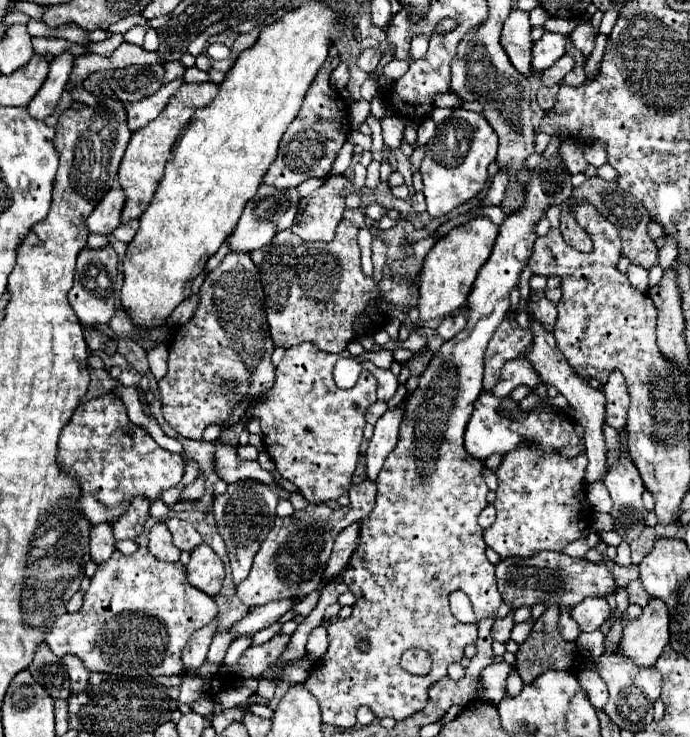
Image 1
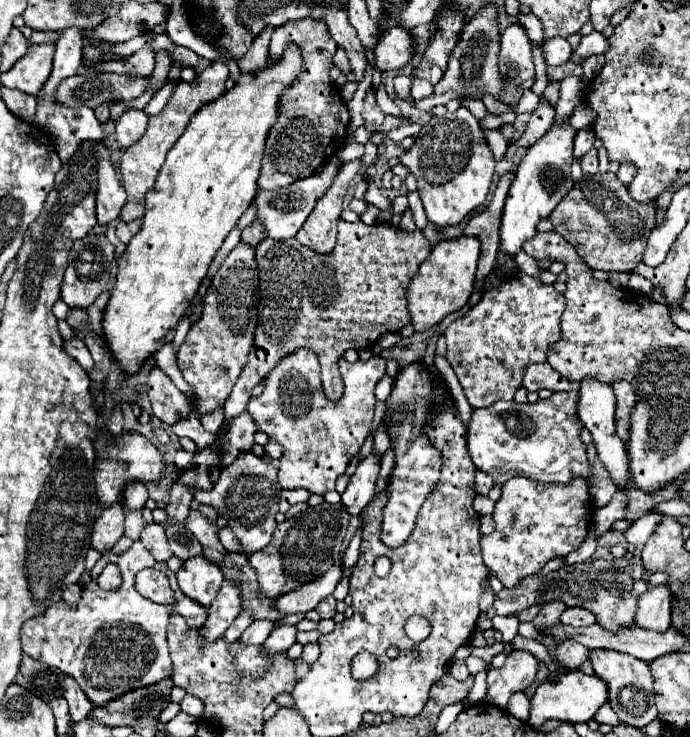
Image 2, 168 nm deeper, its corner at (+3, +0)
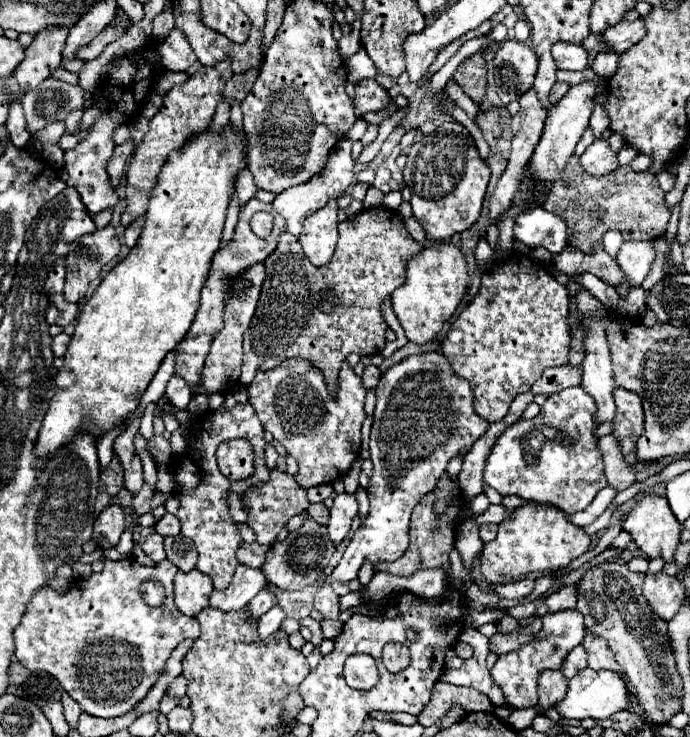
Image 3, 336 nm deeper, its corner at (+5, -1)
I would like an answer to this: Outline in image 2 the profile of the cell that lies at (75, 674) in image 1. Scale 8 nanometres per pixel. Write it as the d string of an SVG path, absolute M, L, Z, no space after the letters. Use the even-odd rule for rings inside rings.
M69 675L65 679L65 693L63 693L63 697L69 703L69 711L71 711L71 719L73 721L83 721L85 715L89 715L93 703L91 703L91 699L87 699L83 695L83 689L79 689L75 679L71 679Z

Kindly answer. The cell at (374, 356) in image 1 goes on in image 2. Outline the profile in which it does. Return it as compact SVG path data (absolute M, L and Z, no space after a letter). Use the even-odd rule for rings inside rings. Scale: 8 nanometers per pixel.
M299 349L265 377L265 391L253 397L247 413L255 419L259 431L283 447L279 459L279 485L283 489L307 489L315 495L325 495L335 489L337 477L347 471L349 461L361 449L373 421L375 385L385 375L385 359L373 355L367 361L347 363L339 359L339 371L345 391L339 401L327 399L321 389L321 367L313 351Z

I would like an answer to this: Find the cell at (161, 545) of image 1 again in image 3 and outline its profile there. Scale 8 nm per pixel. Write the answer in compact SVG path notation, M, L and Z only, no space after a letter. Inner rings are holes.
M143 528L143 530L141 530L141 548L143 548L143 552L145 552L153 562L165 560L163 536L157 534L155 528Z

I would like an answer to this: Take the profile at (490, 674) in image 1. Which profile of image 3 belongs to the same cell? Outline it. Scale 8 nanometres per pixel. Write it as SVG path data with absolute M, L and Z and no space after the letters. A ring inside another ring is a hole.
M565 610L565 612L549 612L541 618L543 626L541 632L521 648L503 654L497 658L491 676L495 682L503 688L503 694L513 708L533 708L537 706L537 678L543 670L561 670L561 664L565 656L583 642L585 636L585 624L583 616L577 610Z

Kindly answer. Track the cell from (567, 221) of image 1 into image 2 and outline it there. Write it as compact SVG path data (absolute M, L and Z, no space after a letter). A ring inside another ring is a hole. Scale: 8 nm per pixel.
M583 175L569 195L553 209L551 223L591 269L633 271L647 249L647 235L655 227L655 203L635 203L617 175Z

